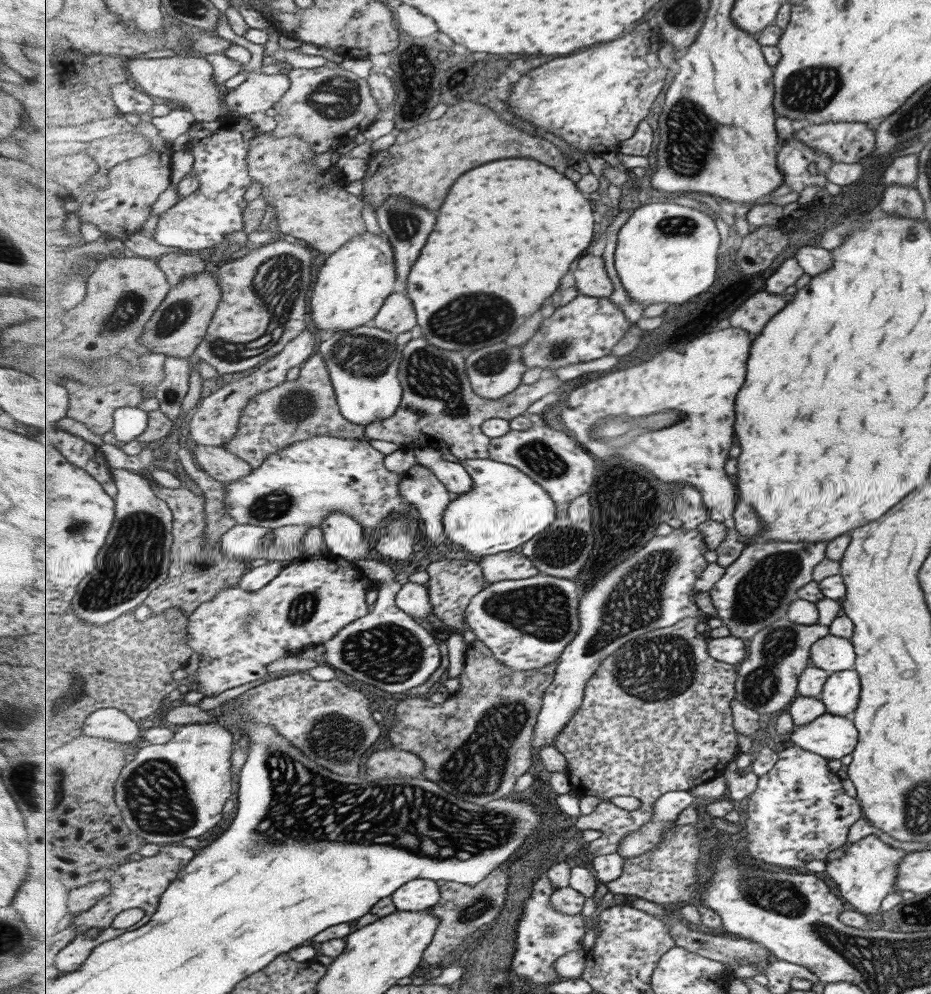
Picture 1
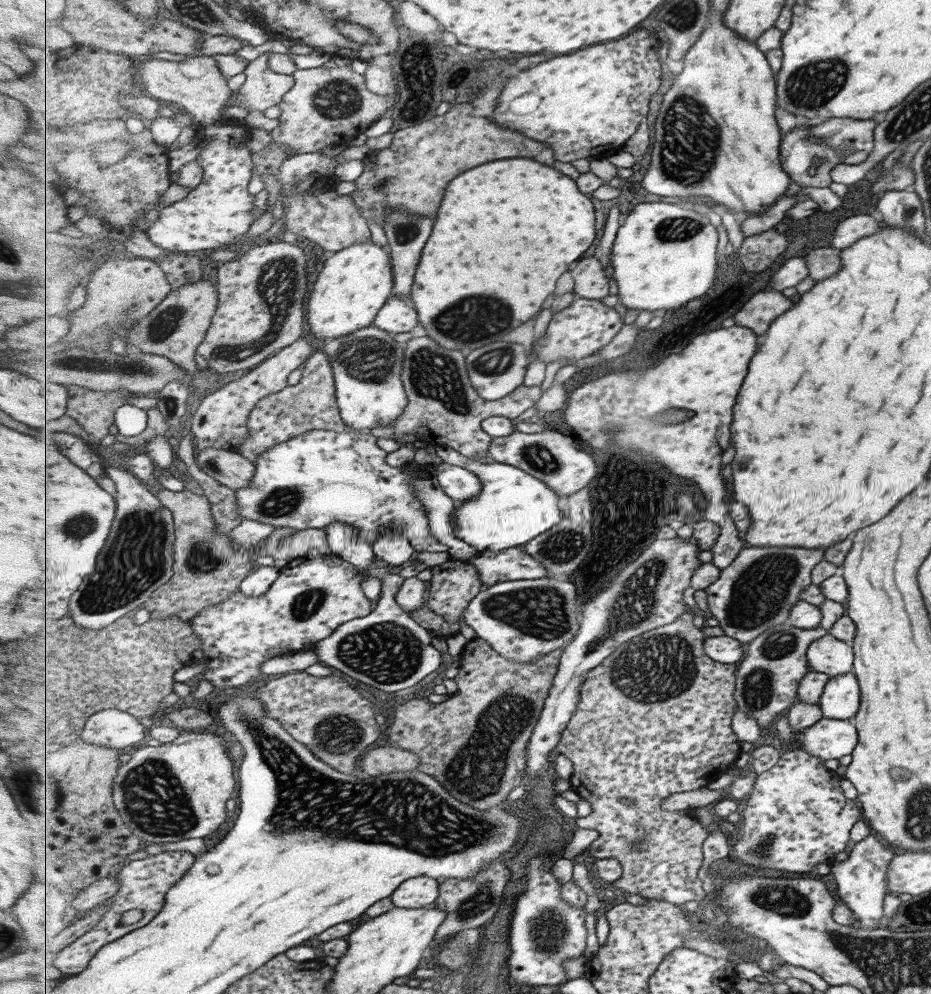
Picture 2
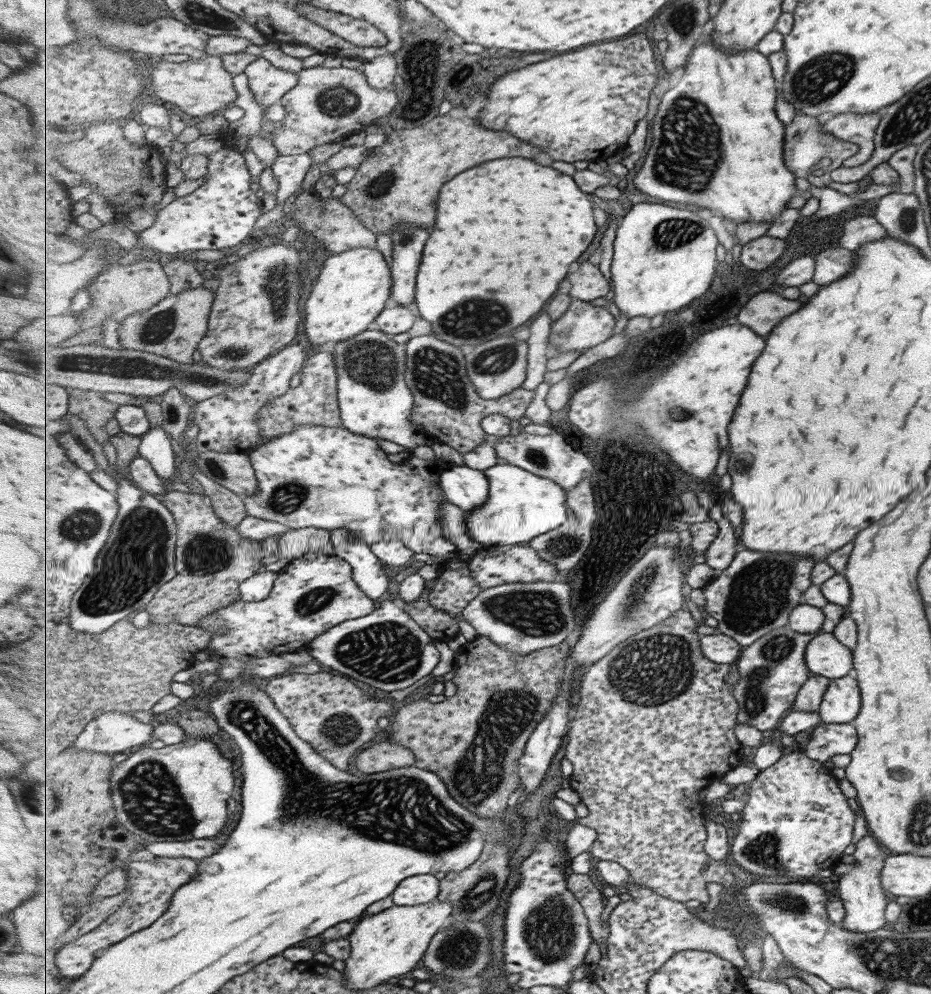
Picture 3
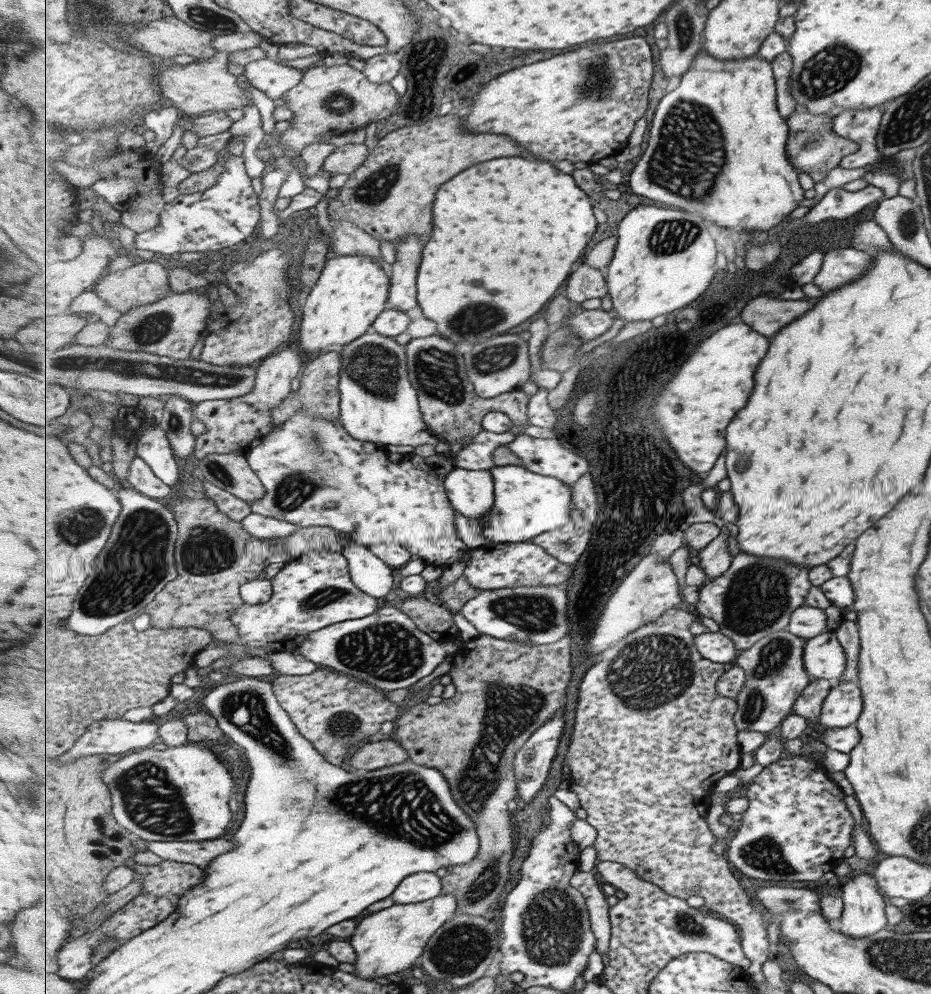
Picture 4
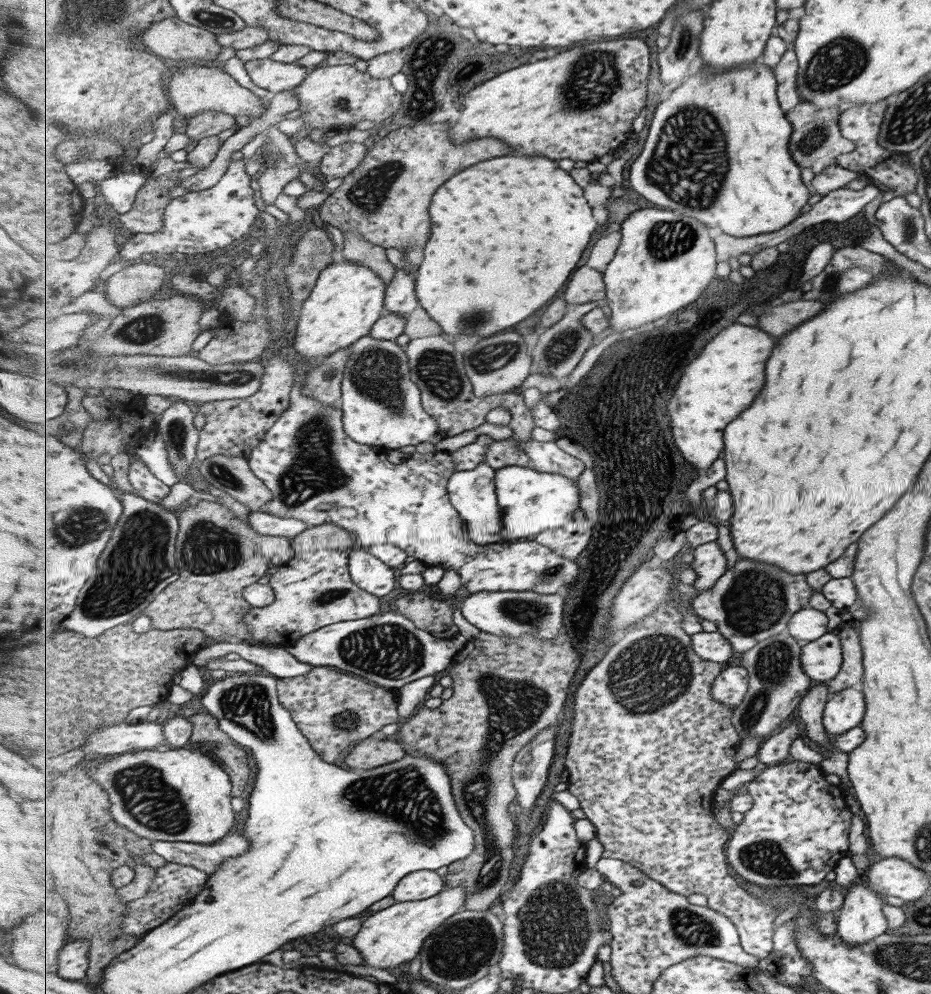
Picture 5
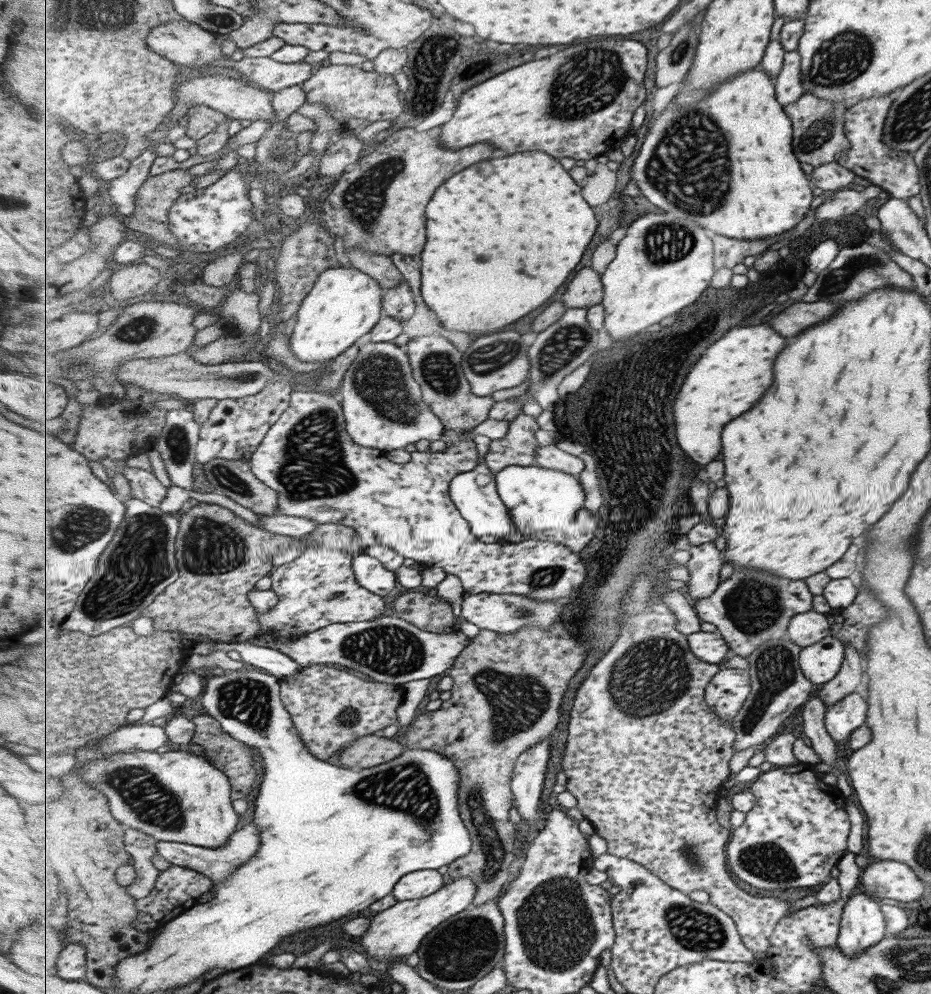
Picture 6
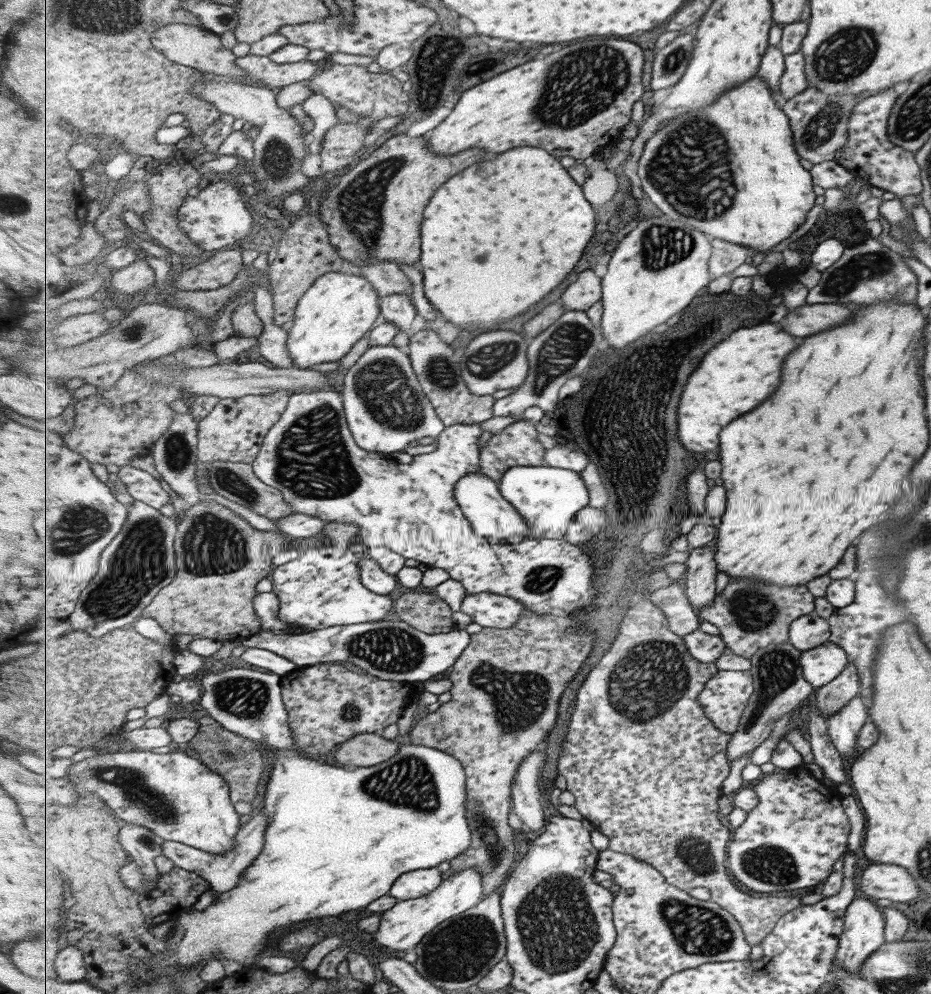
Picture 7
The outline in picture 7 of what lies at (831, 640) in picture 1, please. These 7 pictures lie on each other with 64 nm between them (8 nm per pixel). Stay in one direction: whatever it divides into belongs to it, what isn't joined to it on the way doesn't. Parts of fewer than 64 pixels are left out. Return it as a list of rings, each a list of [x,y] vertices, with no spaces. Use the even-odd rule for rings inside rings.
[[[825,640],[823,644],[802,652],[800,663],[803,680],[817,690],[831,682],[845,668],[847,659],[845,651],[837,644]]]

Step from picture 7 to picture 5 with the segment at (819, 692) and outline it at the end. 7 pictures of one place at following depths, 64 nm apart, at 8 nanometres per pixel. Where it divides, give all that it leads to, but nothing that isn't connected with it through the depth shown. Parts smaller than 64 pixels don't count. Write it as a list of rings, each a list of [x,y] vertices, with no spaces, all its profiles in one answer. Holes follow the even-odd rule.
[[[842,621],[840,627],[834,632],[840,642],[842,661],[837,675],[828,681],[827,694],[829,696],[833,696],[835,692],[841,692],[844,688],[852,688],[855,684],[859,684],[863,676],[860,644],[855,627]]]

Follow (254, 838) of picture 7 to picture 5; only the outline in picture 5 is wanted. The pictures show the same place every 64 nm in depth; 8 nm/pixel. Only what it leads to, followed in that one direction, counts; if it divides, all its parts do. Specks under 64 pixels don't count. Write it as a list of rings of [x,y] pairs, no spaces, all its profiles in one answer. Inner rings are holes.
[[[245,833],[227,835],[215,844],[160,840],[154,841],[153,850],[166,862],[193,865],[211,876],[215,875],[229,858],[247,854],[251,850],[251,840]]]

